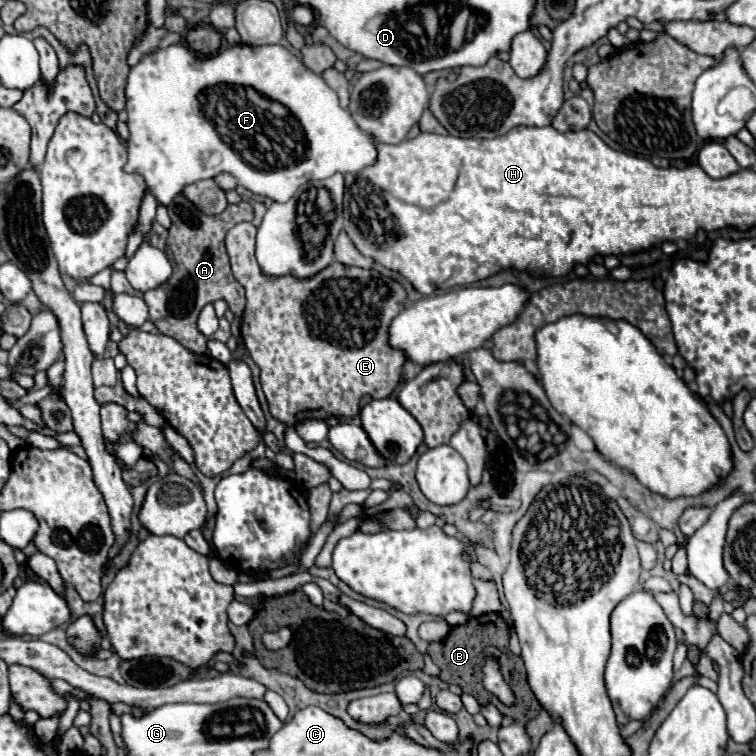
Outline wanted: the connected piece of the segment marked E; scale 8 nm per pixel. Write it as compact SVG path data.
M242 225L236 231L232 227L226 235L226 249L232 273L246 289L248 301L240 331L250 357L260 367L260 383L268 397L270 413L284 425L296 425L310 417L354 417L358 415L362 395L370 395L374 399L388 397L396 389L406 363L406 353L388 343L388 327L406 307L406 289L376 269L346 267L336 261L312 279L264 279L254 257L254 237L256 227L252 225Z

